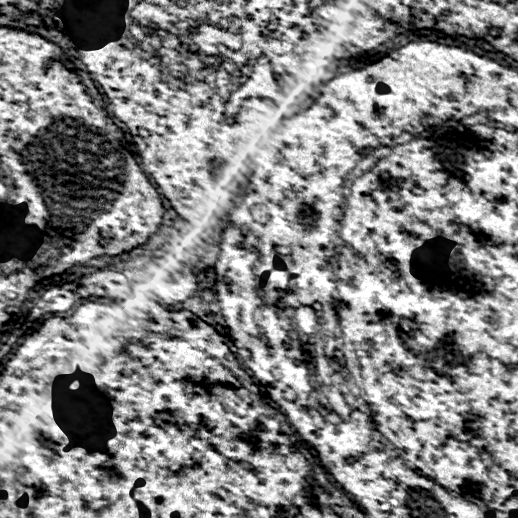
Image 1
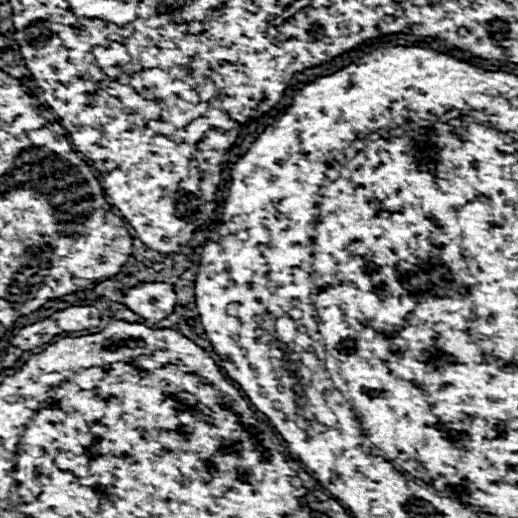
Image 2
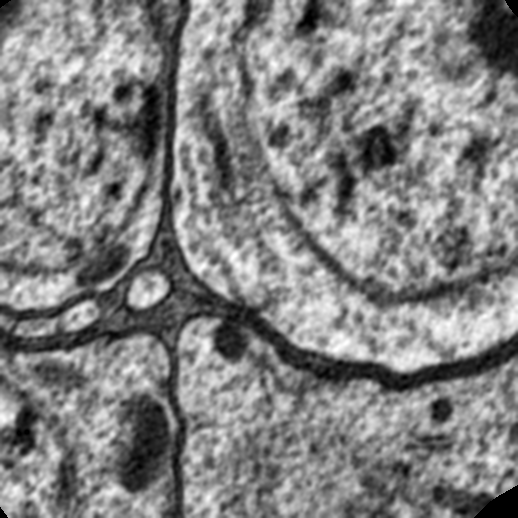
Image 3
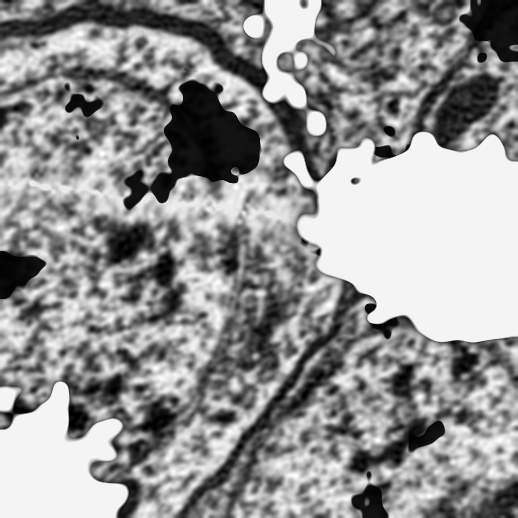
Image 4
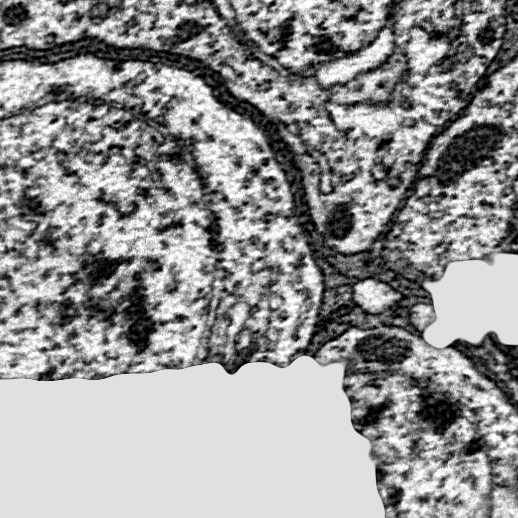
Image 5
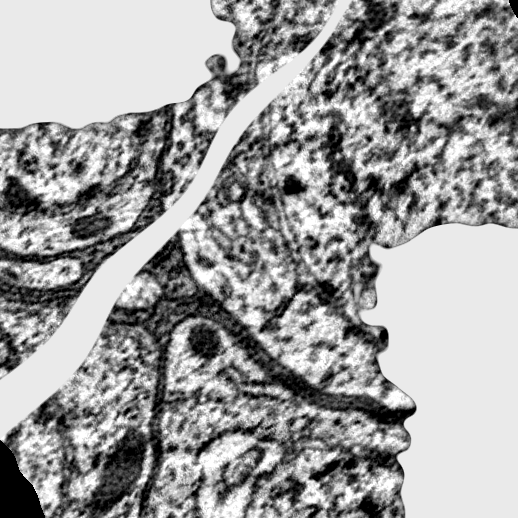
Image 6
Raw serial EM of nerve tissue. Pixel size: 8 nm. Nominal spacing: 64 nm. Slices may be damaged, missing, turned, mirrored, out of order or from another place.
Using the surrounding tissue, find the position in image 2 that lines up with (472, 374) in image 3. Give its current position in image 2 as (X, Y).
(364, 41)

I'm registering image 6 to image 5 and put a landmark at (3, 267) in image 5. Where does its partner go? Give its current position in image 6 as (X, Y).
(483, 149)

